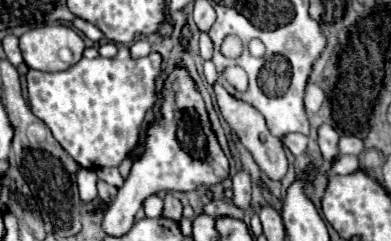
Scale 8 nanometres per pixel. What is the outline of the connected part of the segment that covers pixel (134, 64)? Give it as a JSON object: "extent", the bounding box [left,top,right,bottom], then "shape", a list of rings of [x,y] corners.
{"extent":[26,46,162,170],"shape":[[[126,46],[118,48],[114,58],[82,58],[78,64],[64,72],[38,72],[30,70],[26,74],[28,80],[28,96],[32,112],[50,128],[60,146],[82,166],[88,170],[96,168],[112,168],[120,166],[120,162],[140,144],[140,134],[144,126],[144,116],[158,102],[156,92],[156,76],[160,74],[162,56],[158,52],[150,52],[144,58],[132,58]]]}

